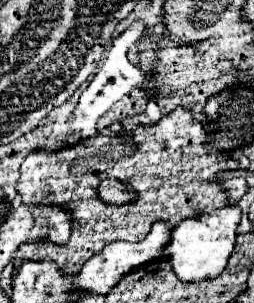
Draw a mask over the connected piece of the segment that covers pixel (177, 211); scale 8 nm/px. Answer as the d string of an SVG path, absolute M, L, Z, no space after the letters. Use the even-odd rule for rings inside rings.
M176 108L158 124L138 126L128 136L98 136L56 152L38 150L30 154L20 168L16 190L24 204L52 204L72 212L70 240L64 246L50 244L46 248L52 256L64 256L64 260L60 260L64 272L76 274L106 242L140 242L148 236L154 222L162 220L174 228L184 218L192 218L196 210L208 210L212 206L224 208L226 190L216 178L234 170L238 170L238 162L230 156L222 156L218 150L210 150L202 124L186 108ZM96 140L110 140L110 144L96 144ZM110 176L128 182L138 192L138 204L114 208L100 202L98 184Z

